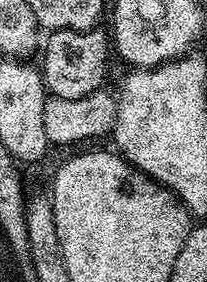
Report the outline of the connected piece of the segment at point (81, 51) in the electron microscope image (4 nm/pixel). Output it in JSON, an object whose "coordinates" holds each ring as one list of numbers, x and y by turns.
{"coordinates":[[102,28,92,30,55,30,45,39,41,51,40,69,47,91,64,100,80,100,97,90,103,89,106,78,106,65,112,58,112,42]]}

